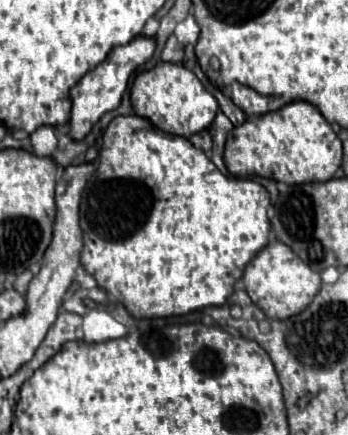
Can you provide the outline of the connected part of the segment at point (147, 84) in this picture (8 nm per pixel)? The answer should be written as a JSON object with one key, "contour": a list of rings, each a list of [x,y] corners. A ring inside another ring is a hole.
{"contour":[[[159,63],[149,71],[141,71],[135,77],[129,95],[135,115],[149,119],[157,129],[165,133],[181,137],[191,137],[193,133],[207,129],[219,109],[217,99],[205,91],[201,81],[189,69],[175,63]]]}

